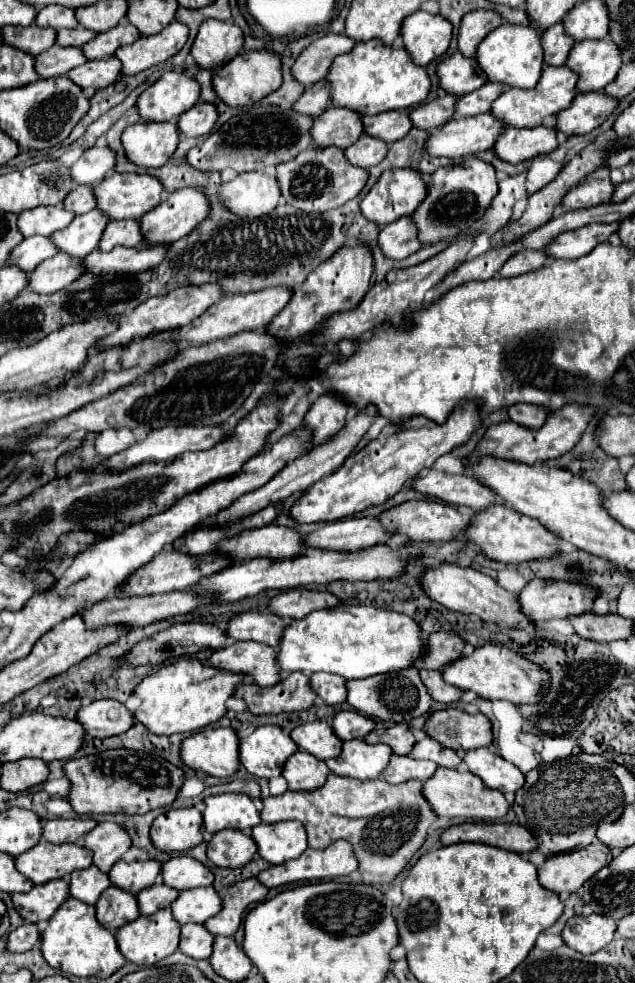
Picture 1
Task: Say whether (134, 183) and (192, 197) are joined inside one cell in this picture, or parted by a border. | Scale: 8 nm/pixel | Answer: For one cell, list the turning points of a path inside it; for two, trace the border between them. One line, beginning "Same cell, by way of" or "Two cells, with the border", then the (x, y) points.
Two cells, with the border (141, 219), (141, 217), (144, 216), (144, 214), (147, 214), (150, 210), (154, 210), (154, 208), (160, 206), (165, 194)

